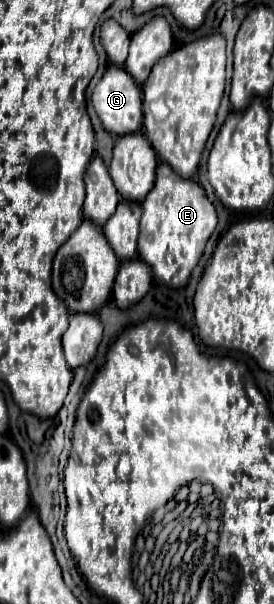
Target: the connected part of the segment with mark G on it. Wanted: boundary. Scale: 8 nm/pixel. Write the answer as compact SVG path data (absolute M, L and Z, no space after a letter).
M114 64L108 66L102 80L94 88L92 104L104 128L116 136L130 134L142 128L142 88L136 84L136 80L132 80L132 76L124 70L124 66L114 66Z

